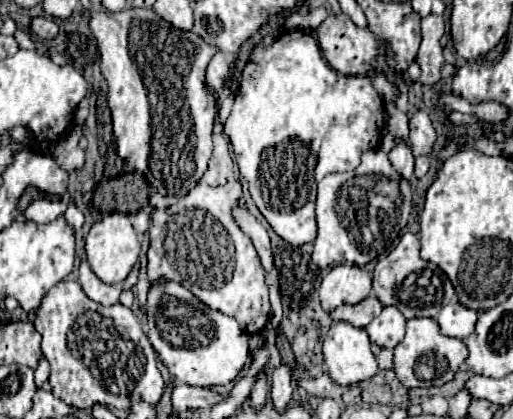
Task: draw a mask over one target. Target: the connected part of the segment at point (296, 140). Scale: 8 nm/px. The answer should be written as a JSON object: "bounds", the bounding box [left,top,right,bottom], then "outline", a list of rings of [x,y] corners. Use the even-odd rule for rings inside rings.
{"bounds":[224,31,384,245],"outline":[[[288,31],[270,47],[262,41],[254,45],[250,61],[240,79],[232,113],[224,125],[230,137],[240,175],[248,181],[250,195],[270,227],[290,245],[304,245],[316,239],[316,185],[324,175],[352,171],[360,165],[360,155],[380,143],[384,129],[384,103],[376,93],[370,75],[342,75],[328,65],[314,33]]]}

